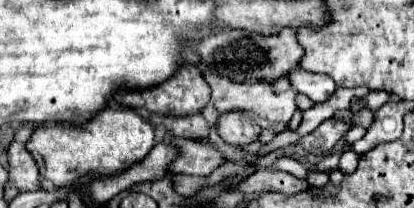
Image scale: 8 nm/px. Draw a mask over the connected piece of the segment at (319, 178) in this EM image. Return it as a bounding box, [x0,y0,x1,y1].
[292,155,329,187]

